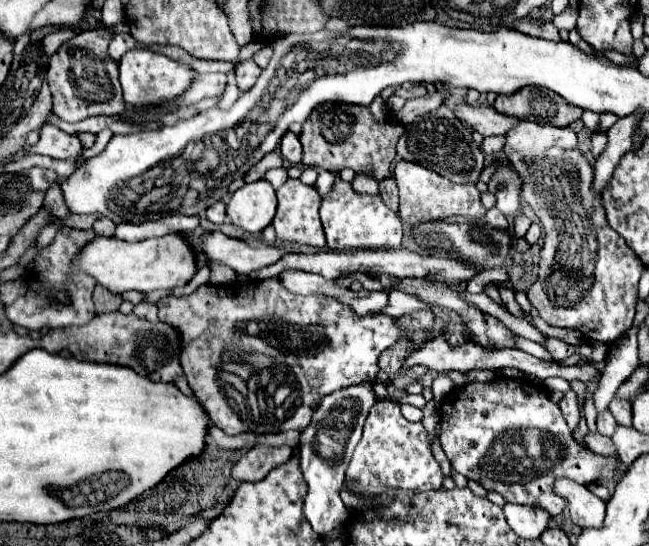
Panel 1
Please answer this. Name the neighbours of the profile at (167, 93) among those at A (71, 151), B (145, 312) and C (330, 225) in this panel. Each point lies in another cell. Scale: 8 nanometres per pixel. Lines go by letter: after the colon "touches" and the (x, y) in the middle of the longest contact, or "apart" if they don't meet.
A: apart
B: apart
C: apart

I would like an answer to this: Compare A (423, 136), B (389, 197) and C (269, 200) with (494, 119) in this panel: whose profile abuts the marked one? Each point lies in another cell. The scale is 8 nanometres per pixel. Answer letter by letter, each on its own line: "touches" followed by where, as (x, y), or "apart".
A: touches (457, 117)
B: apart
C: apart

